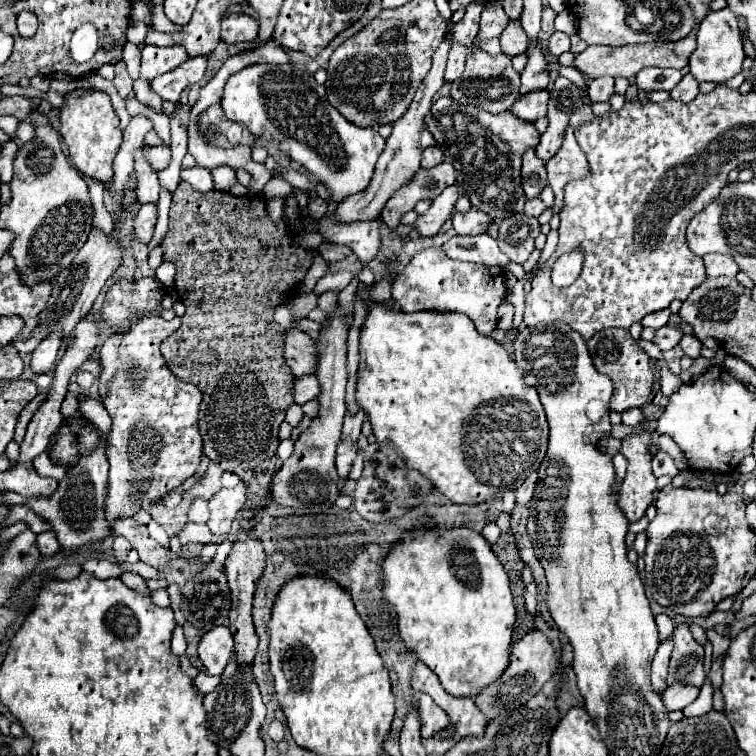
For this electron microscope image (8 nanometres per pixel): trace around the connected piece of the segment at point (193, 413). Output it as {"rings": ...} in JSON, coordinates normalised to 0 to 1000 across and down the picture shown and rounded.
{"rings":[[[192,415],[187,423],[171,431],[168,439],[157,439],[144,444],[131,463],[131,524],[136,529],[139,542],[144,545],[149,561],[142,574],[142,606],[147,614],[144,638],[142,638],[142,659],[139,659],[139,685],[144,698],[160,685],[179,683],[187,672],[213,661],[226,648],[237,646],[247,632],[258,630],[266,611],[266,574],[263,574],[263,534],[266,516],[258,508],[239,505],[229,497],[224,484],[218,481],[210,455],[226,444],[234,434],[234,423],[216,423],[210,415]]]}

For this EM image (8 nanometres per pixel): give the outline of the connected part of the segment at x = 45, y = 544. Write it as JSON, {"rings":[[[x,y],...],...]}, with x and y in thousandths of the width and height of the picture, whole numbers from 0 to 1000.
{"rings":[[[54,704],[49,709],[49,720],[52,720],[52,730],[57,735],[70,735],[70,733],[81,730],[81,722],[78,722],[78,717],[75,717],[70,704]]]}

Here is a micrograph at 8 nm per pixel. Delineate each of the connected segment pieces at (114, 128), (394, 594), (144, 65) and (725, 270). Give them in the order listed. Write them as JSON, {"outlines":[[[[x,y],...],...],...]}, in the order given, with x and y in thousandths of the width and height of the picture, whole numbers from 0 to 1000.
{"outlines":[[[[94,122],[86,127],[78,153],[78,175],[91,196],[91,212],[115,233],[134,243],[142,243],[149,233],[149,209],[160,193],[163,175],[157,169],[157,153],[152,151],[147,132],[139,122]]],[[[562,698],[562,704],[541,704],[538,714],[533,714],[530,720],[525,720],[520,725],[520,730],[509,738],[507,743],[507,783],[509,791],[522,802],[525,807],[525,828],[528,828],[528,841],[536,849],[536,854],[541,860],[546,860],[549,870],[562,876],[567,884],[573,884],[573,889],[581,894],[586,910],[597,918],[597,921],[607,921],[607,923],[628,923],[631,918],[636,918],[636,913],[647,905],[652,905],[673,881],[673,865],[676,865],[676,841],[679,841],[679,831],[681,831],[681,802],[679,802],[679,788],[673,780],[673,762],[665,754],[663,743],[657,741],[657,735],[652,733],[649,722],[644,720],[644,714],[634,706],[626,704],[620,698],[607,698],[607,701],[578,701],[578,698]]],[[[192,58],[189,79],[187,79],[187,103],[202,106],[202,103],[208,103],[208,101],[213,101],[218,95],[231,93],[247,77],[250,77],[250,71],[237,58],[221,61],[221,63]]],[[[935,336],[935,339],[930,339],[930,347],[935,354],[935,368],[972,365],[978,360],[972,344],[962,336]]]]}

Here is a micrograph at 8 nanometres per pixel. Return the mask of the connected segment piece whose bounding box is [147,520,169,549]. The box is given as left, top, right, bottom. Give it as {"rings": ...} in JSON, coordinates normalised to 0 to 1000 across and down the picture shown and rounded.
{"rings":[[[200,688],[197,693],[194,694],[194,700],[197,704],[197,708],[205,713],[210,720],[217,722],[218,725],[224,725],[224,710],[218,701],[208,693],[204,688]]]}

